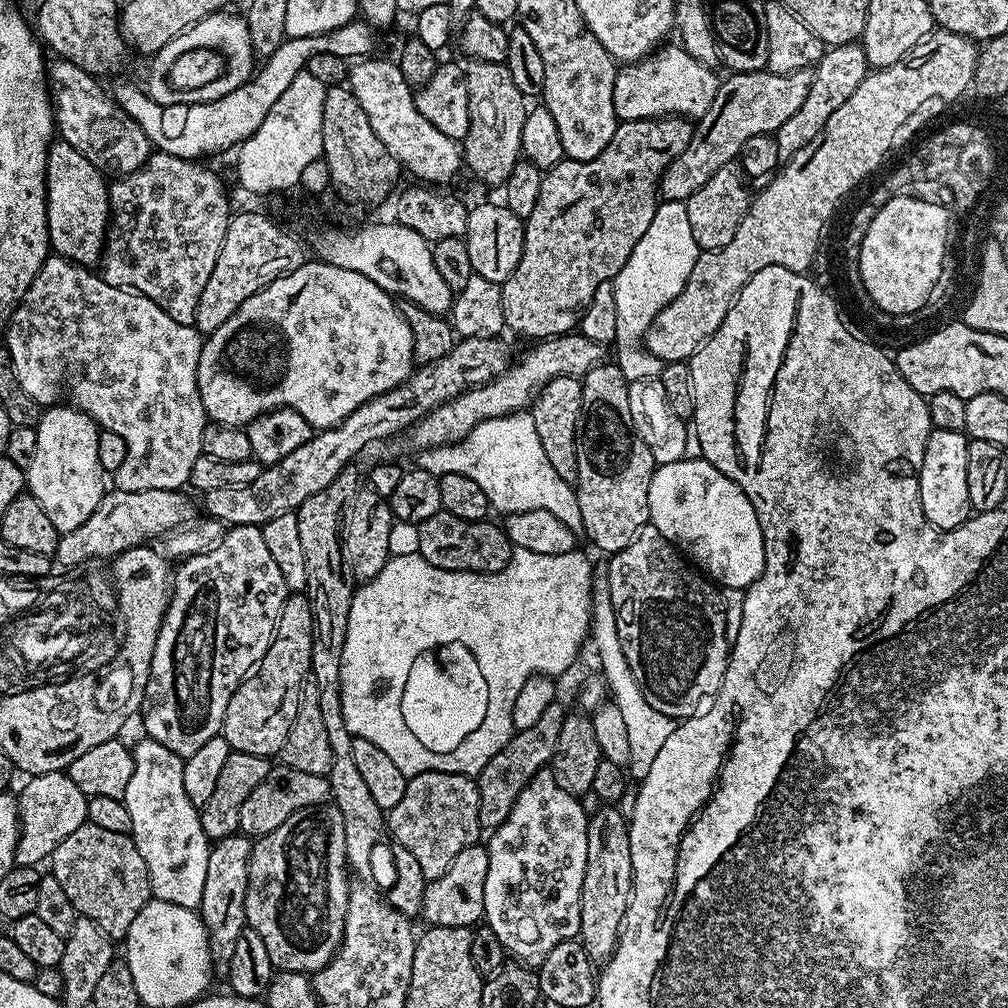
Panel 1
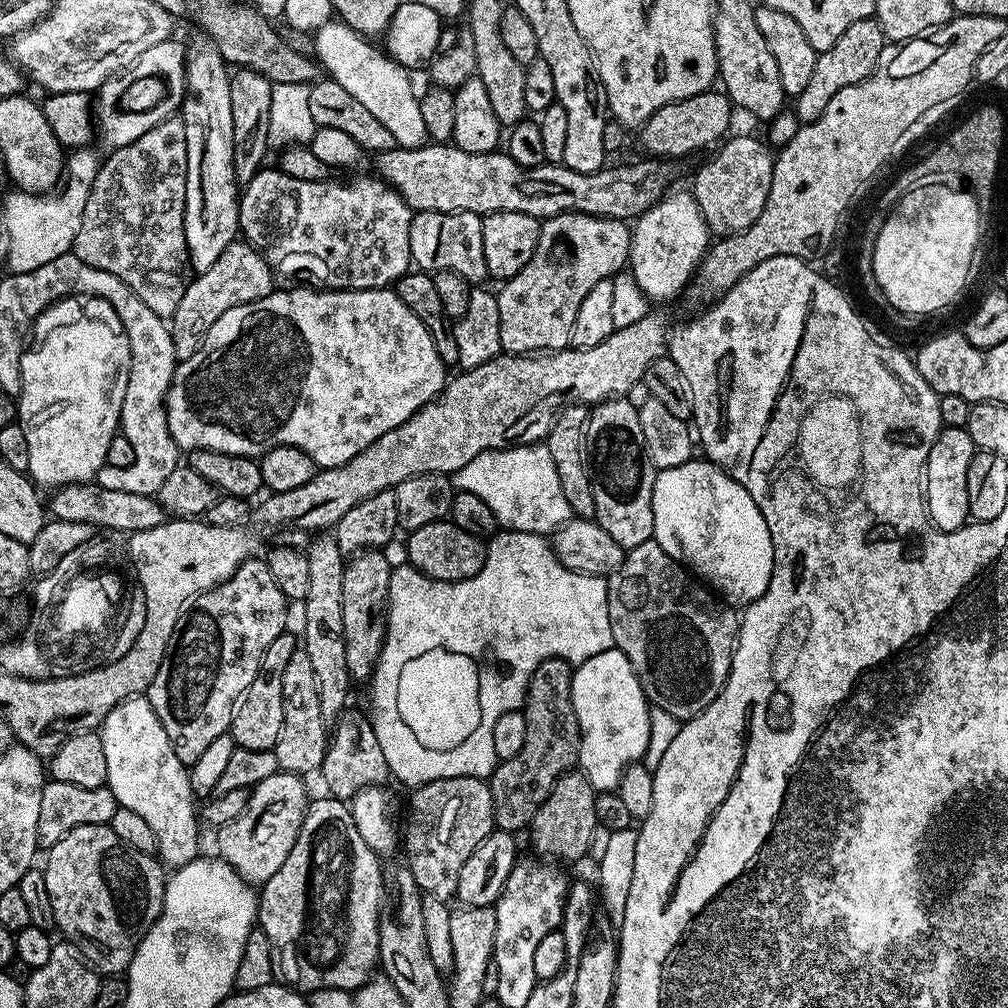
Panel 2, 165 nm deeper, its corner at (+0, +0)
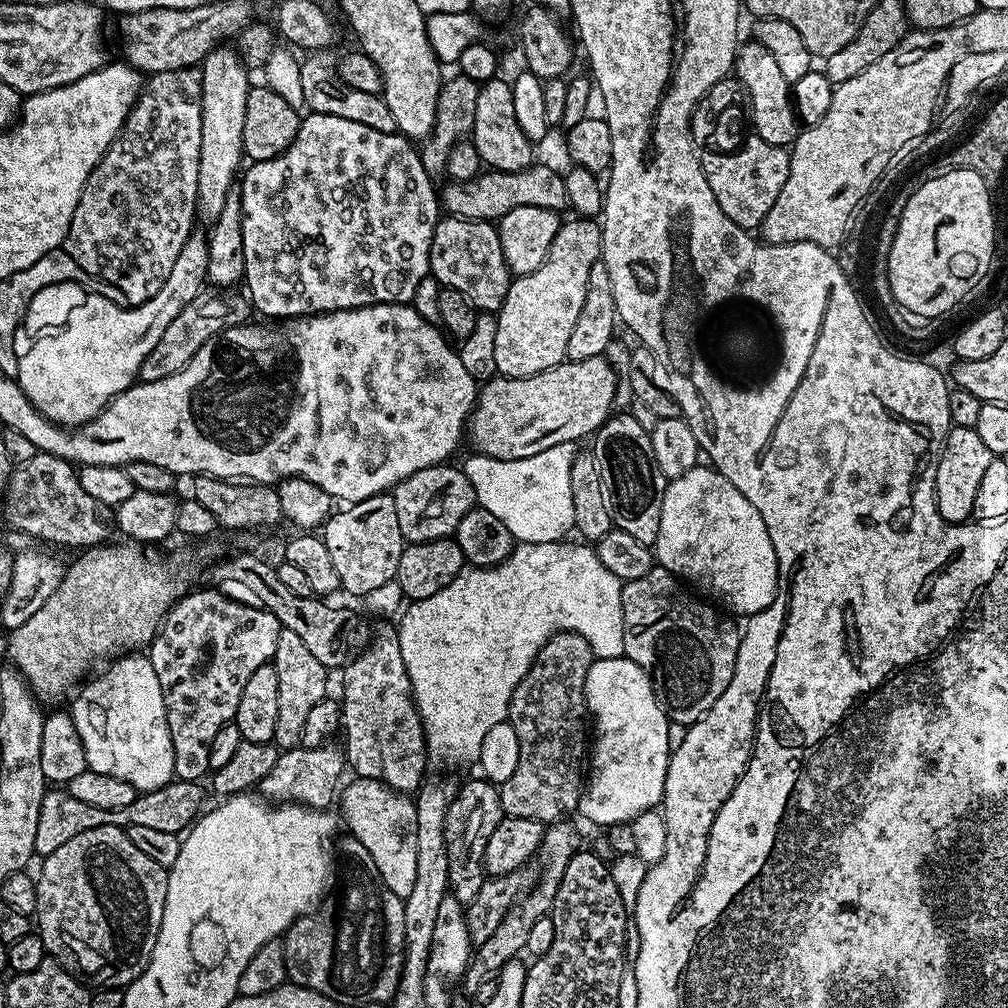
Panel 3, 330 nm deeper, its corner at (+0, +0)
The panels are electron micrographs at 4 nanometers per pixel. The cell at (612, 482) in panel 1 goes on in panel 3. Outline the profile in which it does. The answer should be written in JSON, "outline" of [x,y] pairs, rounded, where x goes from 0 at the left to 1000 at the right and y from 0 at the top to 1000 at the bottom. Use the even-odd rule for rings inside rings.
{"outline":[[[625,411],[608,412],[590,429],[589,451],[593,466],[597,466],[597,490],[599,500],[605,506],[608,521],[621,530],[633,534],[633,538],[647,542],[653,534],[653,522],[657,514],[657,494],[661,473],[649,458],[649,442],[641,426]]]}

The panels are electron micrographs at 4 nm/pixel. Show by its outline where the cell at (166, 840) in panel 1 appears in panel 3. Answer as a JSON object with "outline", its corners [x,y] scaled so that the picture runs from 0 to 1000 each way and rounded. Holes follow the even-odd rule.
{"outline":[[[123,649],[108,659],[111,660],[104,671],[99,671],[96,675],[88,674],[70,691],[72,694],[69,705],[73,712],[73,720],[77,720],[77,732],[81,732],[81,744],[85,744],[87,765],[109,768],[121,776],[129,776],[129,780],[133,780],[136,787],[152,786],[171,777],[175,769],[173,740],[169,732],[161,681],[157,681],[157,669],[153,669],[150,654],[143,649]]]}

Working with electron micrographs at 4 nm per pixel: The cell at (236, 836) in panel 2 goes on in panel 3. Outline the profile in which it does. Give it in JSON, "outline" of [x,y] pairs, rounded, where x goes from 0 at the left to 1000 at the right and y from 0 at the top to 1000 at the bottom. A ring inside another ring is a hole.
{"outline":[[[322,736],[313,742],[304,742],[295,740],[279,745],[276,756],[272,756],[272,764],[260,772],[256,780],[256,786],[263,795],[266,796],[293,796],[295,798],[305,798],[307,802],[318,804],[326,803],[334,793],[335,783],[338,781],[337,769],[343,766],[343,747],[336,737]]]}

